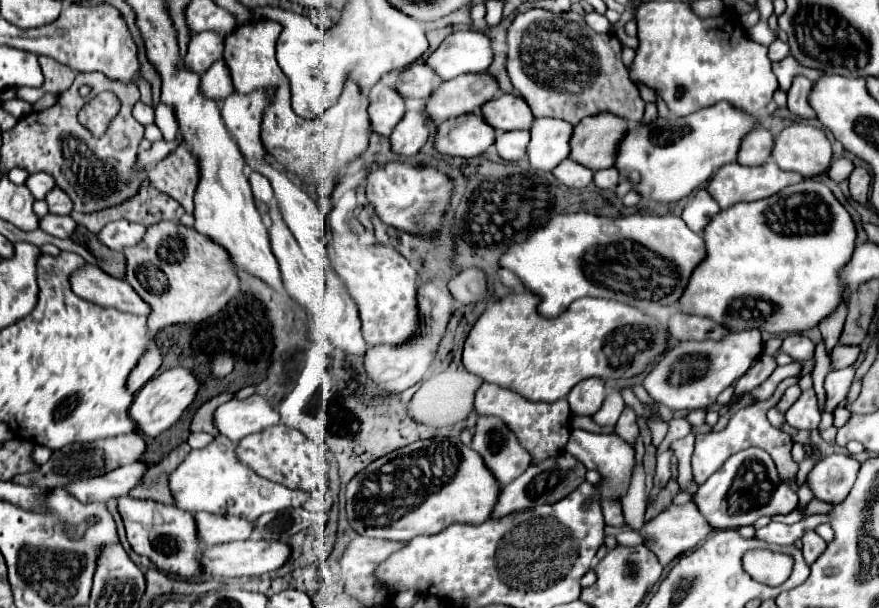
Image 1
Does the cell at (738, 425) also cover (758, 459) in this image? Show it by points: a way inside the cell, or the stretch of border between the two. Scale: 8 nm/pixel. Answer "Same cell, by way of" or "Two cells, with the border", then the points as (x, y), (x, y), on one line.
Two cells, with the border (698, 486), (705, 483), (715, 471), (718, 471), (731, 455), (751, 447), (764, 449), (775, 462), (779, 479), (782, 479), (782, 482), (788, 483)

